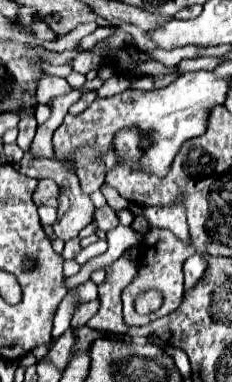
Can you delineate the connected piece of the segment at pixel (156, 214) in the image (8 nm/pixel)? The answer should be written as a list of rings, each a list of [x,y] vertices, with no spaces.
[[[131,204],[129,210],[136,214],[143,214],[151,227],[167,228],[171,230],[181,242],[189,242],[189,228],[187,228],[187,218],[185,210],[181,206],[163,206],[163,208],[153,208],[153,206],[137,206]]]

